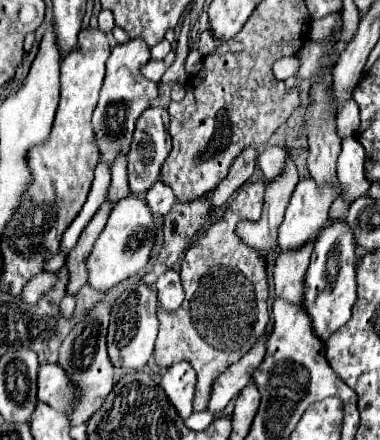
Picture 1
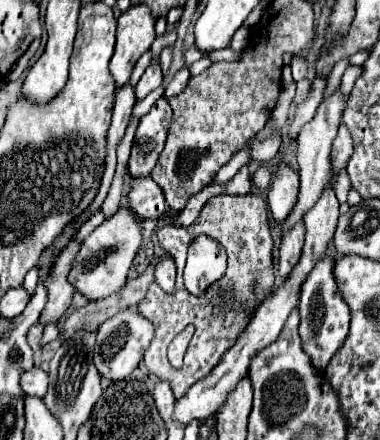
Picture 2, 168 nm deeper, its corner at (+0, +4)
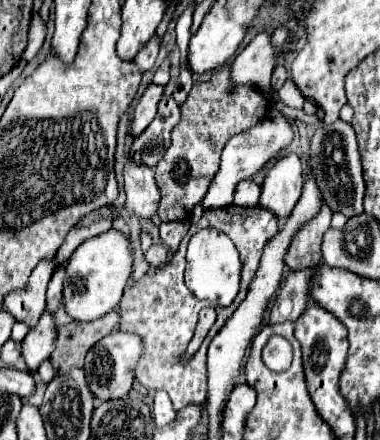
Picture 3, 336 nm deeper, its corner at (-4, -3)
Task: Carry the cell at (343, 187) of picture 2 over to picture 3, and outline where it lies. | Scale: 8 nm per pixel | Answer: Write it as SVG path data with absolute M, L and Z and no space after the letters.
M323 205L320 216L316 216L316 220L312 220L308 228L302 228L300 236L292 240L292 248L288 248L288 258L284 260L290 270L308 268L308 264L318 264L322 260L320 244L324 232L330 228L330 218L332 218L332 210L327 205Z

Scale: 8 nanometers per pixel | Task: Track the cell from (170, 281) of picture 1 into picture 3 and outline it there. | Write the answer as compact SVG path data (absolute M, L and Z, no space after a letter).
M154 244L146 254L144 258L148 260L148 264L152 264L154 268L162 268L166 262L168 262L168 248L164 244Z

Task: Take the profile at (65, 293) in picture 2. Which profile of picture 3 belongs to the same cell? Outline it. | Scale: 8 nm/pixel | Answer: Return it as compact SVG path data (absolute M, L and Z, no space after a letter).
M46 308L36 328L30 328L26 338L22 340L22 356L30 372L34 372L40 366L40 362L52 354L54 344L56 344L56 318Z

